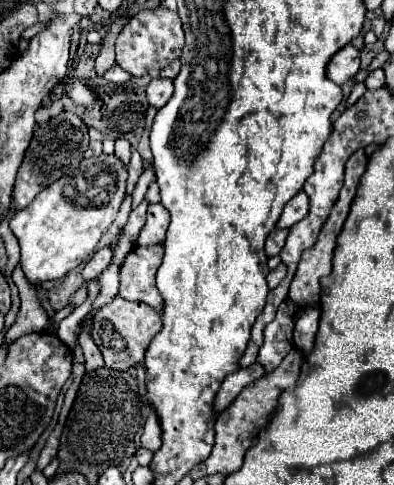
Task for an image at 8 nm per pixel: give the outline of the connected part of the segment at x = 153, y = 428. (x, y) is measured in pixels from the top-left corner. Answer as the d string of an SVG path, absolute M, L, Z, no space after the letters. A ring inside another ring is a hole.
M151 411L151 415L147 417L147 423L141 435L141 447L149 451L157 451L161 447L161 427L159 427L159 419L155 411Z

